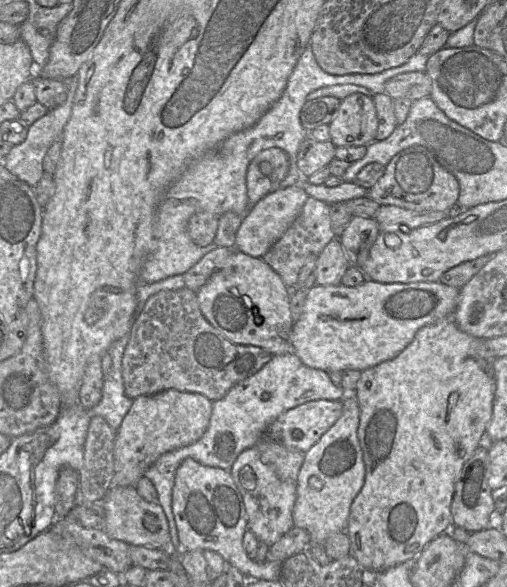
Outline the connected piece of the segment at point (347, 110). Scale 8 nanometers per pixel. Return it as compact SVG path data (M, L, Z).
M358 92L341 100L329 127L330 141L336 147L368 146L376 140L378 130L373 96Z

